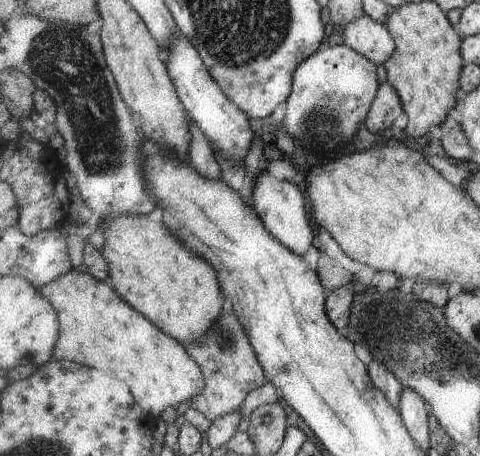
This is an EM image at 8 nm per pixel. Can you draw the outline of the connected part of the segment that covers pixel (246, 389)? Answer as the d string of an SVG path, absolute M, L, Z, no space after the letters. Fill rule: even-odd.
M234 313L229 316L222 315L207 340L200 345L190 345L188 351L198 360L207 382L202 395L196 395L195 399L191 400L191 406L212 422L224 413L242 408L250 392L269 381L248 340L248 333L242 328L238 318L234 318Z

